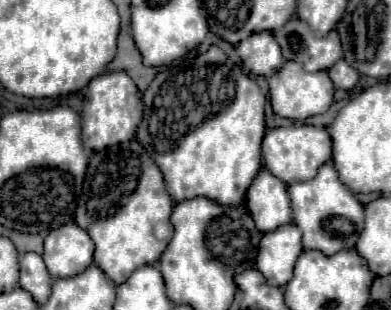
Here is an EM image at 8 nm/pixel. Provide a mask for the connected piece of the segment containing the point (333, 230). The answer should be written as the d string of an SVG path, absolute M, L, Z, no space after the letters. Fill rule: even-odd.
M325 162L315 178L309 182L289 184L289 198L293 208L293 220L303 232L303 248L319 250L323 254L335 254L339 250L351 250L363 230L363 204L355 194L339 180L337 170L331 162Z

